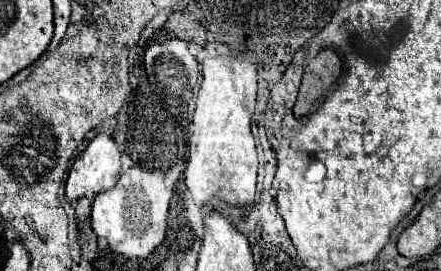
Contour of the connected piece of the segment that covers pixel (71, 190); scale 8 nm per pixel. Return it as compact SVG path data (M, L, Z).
M100 132L96 138L90 140L86 150L72 164L72 170L70 170L68 180L66 180L66 198L70 202L74 202L80 196L100 194L118 182L118 174L120 174L120 150L110 134Z

